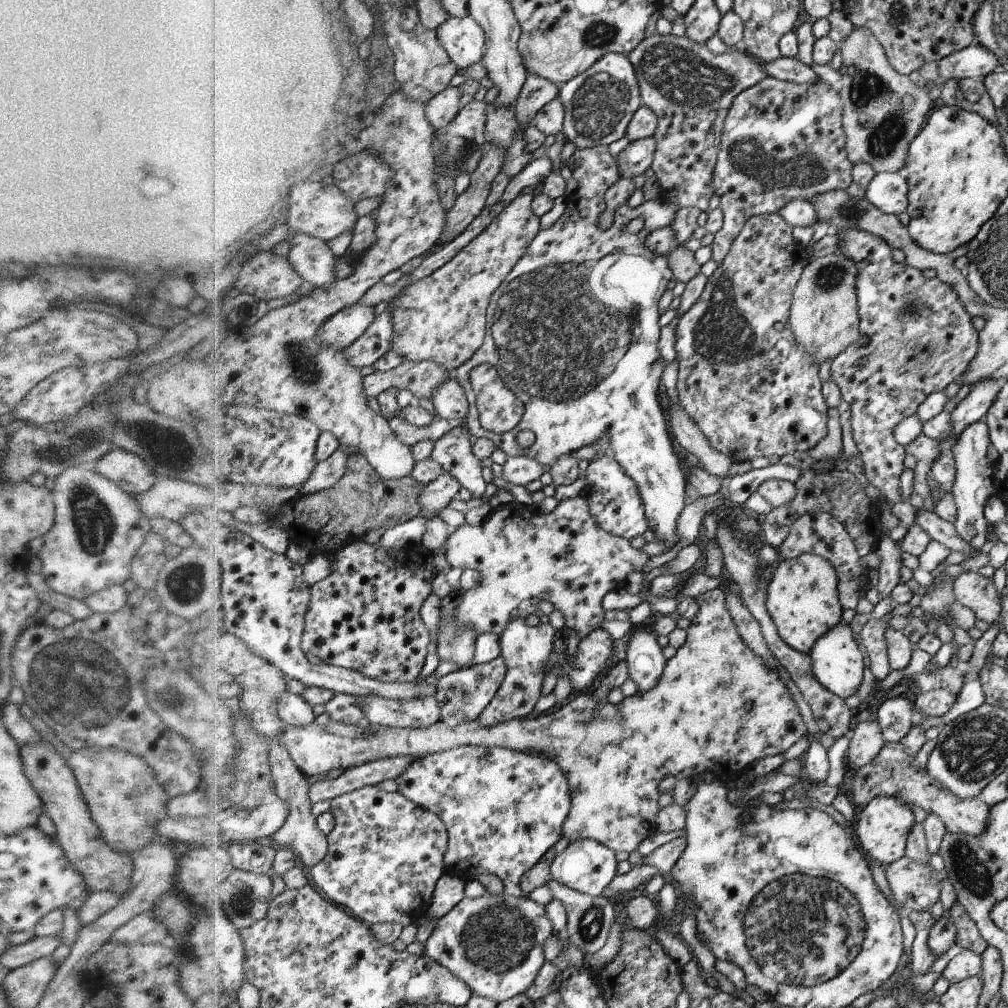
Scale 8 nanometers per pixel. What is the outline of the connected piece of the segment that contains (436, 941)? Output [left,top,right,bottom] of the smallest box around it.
[427,892,553,1003]

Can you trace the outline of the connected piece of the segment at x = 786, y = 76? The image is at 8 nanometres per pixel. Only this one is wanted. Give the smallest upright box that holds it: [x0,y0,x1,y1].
[752,56,819,84]

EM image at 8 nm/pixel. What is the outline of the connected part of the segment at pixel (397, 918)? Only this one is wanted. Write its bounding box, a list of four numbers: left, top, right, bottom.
[311,785,450,927]

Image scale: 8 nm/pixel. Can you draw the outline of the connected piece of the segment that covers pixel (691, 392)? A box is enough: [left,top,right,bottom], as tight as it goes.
[676,213,828,463]

